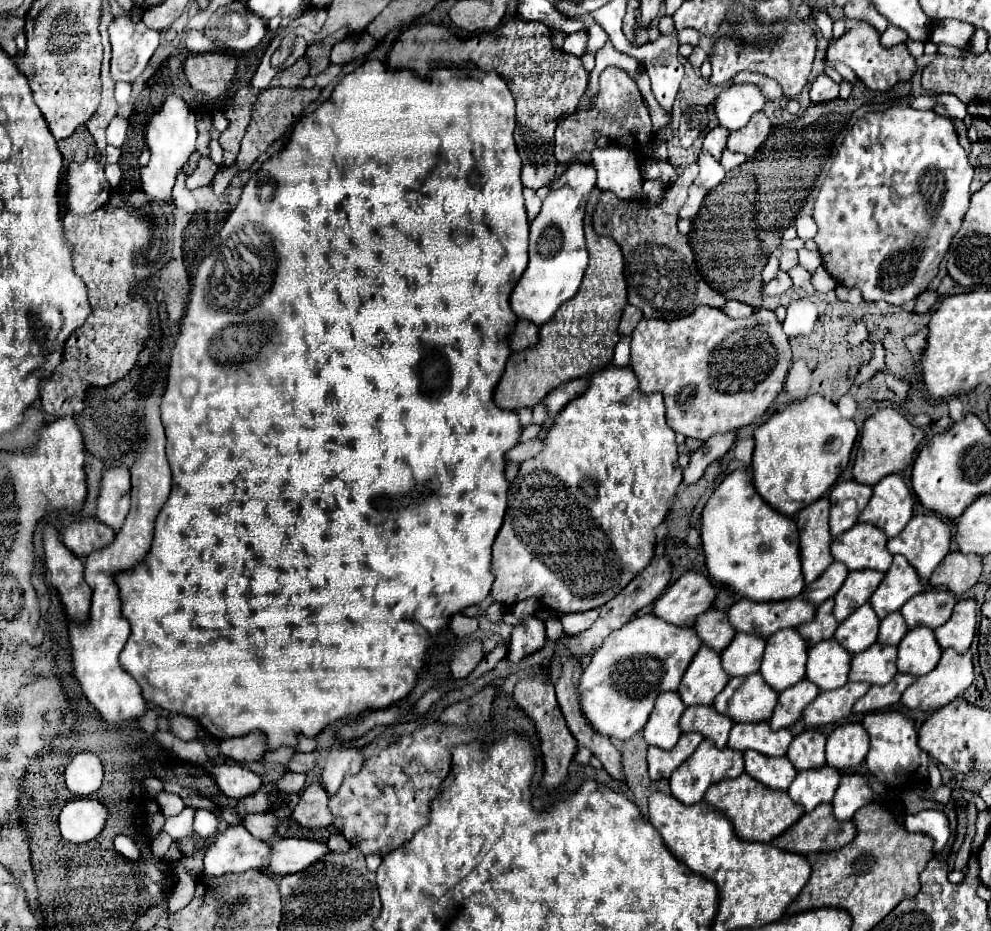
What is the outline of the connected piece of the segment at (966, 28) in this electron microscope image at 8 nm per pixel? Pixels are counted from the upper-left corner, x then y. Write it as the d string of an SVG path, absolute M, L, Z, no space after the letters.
M945 19L945 21L939 21L937 25L933 25L929 41L937 43L937 45L947 43L953 47L963 47L967 43L967 39L971 39L973 33L975 33L975 27L971 27L969 23Z

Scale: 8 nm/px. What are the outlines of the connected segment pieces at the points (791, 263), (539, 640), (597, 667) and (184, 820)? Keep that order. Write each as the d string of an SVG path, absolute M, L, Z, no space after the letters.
M783 251L779 263L781 263L781 271L791 271L797 265L797 251Z
M525 617L521 623L513 629L511 641L509 641L509 653L507 657L511 661L521 661L525 655L535 653L545 645L545 625L537 617Z
M655 615L633 617L621 629L605 637L585 665L577 683L583 717L603 737L619 741L633 737L647 723L655 697L663 691L677 691L699 647L701 641L689 627L671 625Z
M181 811L179 817L175 815L175 817L165 819L163 833L167 833L173 839L177 839L177 837L181 839L185 835L191 835L193 833L193 811Z

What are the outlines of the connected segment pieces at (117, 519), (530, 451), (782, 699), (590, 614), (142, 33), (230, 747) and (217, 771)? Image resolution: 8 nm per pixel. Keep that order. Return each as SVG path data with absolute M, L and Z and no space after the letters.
M123 463L111 465L103 471L97 499L97 519L119 531L129 513L129 471Z
M539 439L519 443L511 451L507 451L507 463L523 463L525 459L535 457L539 451L541 451L541 441Z
M807 679L799 681L797 685L785 689L783 693L779 693L779 701L777 701L777 707L773 711L773 717L771 717L771 727L773 731L777 729L783 729L783 727L791 727L799 717L801 717L801 711L819 695L819 689L809 683Z
M593 609L593 611L587 611L587 613L571 613L569 619L567 615L561 615L561 623L563 623L563 629L567 633L581 633L585 629L591 627L591 623L599 617L599 609Z
M127 15L113 17L109 25L111 39L111 77L115 81L133 83L147 67L151 55L159 47L161 33L149 29L143 21L133 21Z
M249 733L245 737L223 739L221 741L221 753L225 757L239 761L239 763L261 761L263 755L267 753L267 737L263 733Z
M211 765L209 773L217 781L219 789L229 797L247 797L259 791L261 777L241 765Z

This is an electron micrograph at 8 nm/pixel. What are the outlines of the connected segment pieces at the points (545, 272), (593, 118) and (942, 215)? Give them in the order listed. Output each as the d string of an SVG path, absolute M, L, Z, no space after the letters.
M583 163L571 165L559 177L559 181L553 181L539 215L531 221L529 265L511 293L511 309L519 319L529 319L531 323L543 325L551 321L561 303L565 303L577 293L583 273L587 269L583 215L593 187L595 169L593 165Z
M607 67L599 77L599 93L589 101L585 109L577 109L571 115L557 119L555 129L555 157L561 165L569 165L573 161L587 161L591 151L597 149L597 133L601 133L609 145L623 147L625 139L639 131L651 133L651 117L649 109L643 103L635 77L619 67Z
M895 105L883 113L867 113L841 143L815 199L813 219L819 231L813 241L819 247L823 267L839 285L857 287L865 301L911 303L937 277L939 263L969 209L971 181L973 167L959 145L951 119L935 111L917 111L909 105Z

